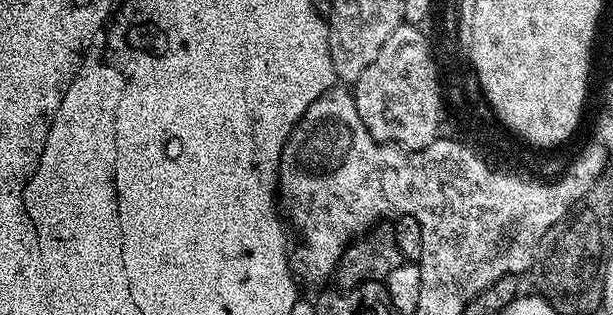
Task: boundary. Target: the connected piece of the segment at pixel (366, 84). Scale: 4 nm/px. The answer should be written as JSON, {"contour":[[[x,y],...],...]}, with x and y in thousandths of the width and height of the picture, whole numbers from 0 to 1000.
{"contour":[[[656,67],[644,105],[631,117],[612,194],[605,194],[574,267],[579,346],[586,346],[586,371],[592,371],[592,397],[599,397],[605,435],[620,454],[687,479],[715,438],[719,276],[708,251],[706,210],[698,187],[698,133],[674,76]]]}

